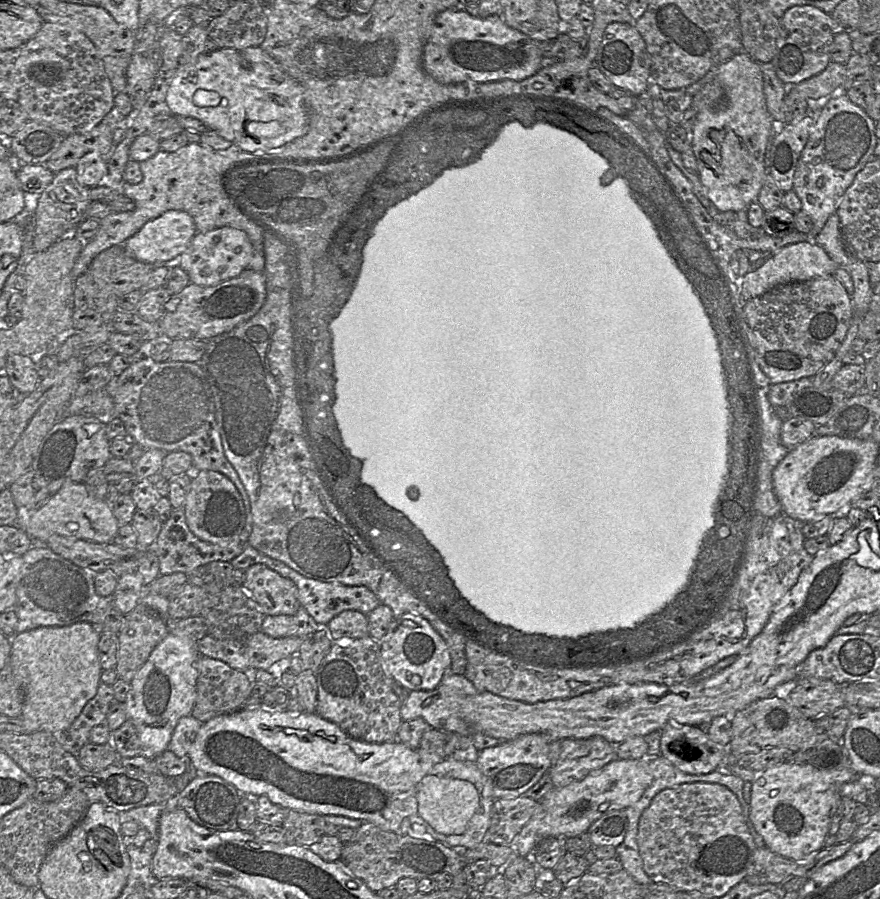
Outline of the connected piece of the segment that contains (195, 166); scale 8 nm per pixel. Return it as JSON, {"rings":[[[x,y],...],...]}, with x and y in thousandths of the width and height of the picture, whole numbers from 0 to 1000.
{"rings":[[[226,158],[213,159],[199,169],[181,167],[172,176],[158,180],[161,201],[157,205],[140,202],[135,206],[136,214],[152,224],[153,232],[126,237],[114,245],[110,259],[102,267],[95,268],[94,277],[83,296],[84,313],[99,301],[105,289],[113,281],[127,274],[140,273],[165,248],[192,234],[214,237],[219,242],[225,259],[250,253],[263,253],[278,258],[286,273],[283,298],[299,303],[301,297],[299,254],[273,237],[251,207],[252,196],[264,182],[291,175],[292,171],[278,169],[265,161],[256,167],[242,167]]]}

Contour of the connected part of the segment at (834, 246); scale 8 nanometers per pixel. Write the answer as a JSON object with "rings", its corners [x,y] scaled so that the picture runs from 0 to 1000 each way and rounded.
{"rings":[[[950,236],[941,242],[934,256],[923,267],[941,281],[952,297],[963,297],[967,289],[972,288],[960,278],[955,257],[955,245]]]}

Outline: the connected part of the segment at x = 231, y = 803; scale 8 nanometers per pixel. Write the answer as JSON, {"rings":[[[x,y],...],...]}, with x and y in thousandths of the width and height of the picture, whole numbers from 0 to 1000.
{"rings":[[[224,862],[201,884],[201,898],[222,915],[244,924],[272,923],[269,908],[274,889],[278,882],[270,880],[265,873],[244,862]]]}

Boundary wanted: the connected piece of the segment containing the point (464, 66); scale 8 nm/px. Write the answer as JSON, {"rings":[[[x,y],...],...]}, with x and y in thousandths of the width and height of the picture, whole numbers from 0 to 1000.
{"rings":[[[510,9],[493,21],[482,49],[480,71],[483,80],[502,93],[530,89],[593,89],[617,73],[617,63],[614,48],[577,29],[568,16],[545,19]]]}

